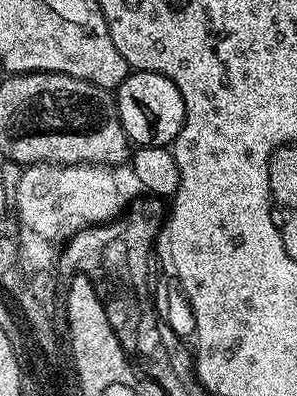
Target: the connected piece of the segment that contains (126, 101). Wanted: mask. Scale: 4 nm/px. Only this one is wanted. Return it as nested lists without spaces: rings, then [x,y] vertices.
[[[134,71],[116,88],[120,121],[126,137],[138,147],[170,147],[184,125],[184,101],[180,89],[168,77],[151,71]]]

